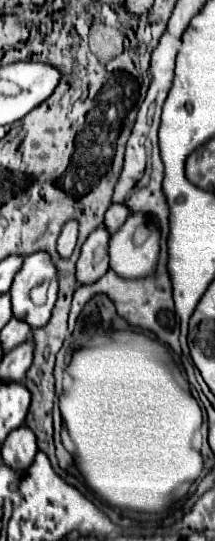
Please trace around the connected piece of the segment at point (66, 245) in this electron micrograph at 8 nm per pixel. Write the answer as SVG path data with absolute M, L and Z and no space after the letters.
M68 221L58 237L58 243L56 243L56 251L60 257L68 259L76 247L76 237L78 237L78 223L76 221Z

